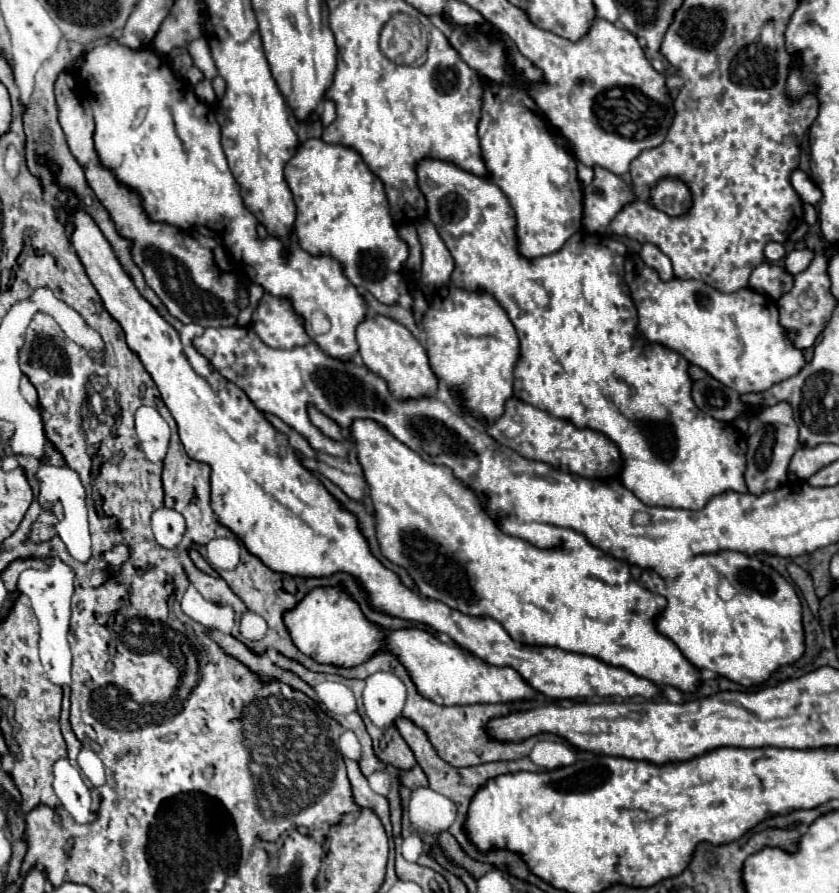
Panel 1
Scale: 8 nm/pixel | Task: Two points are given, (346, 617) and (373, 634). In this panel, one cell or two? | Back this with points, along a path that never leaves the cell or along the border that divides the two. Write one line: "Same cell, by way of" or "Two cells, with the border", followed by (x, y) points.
Same cell, by way of (359, 631)

